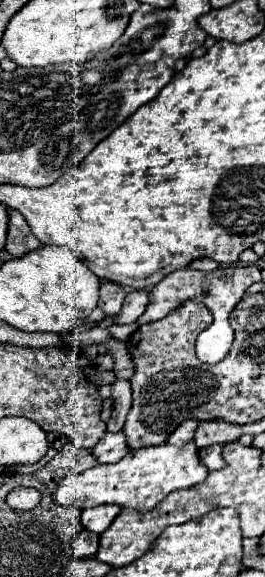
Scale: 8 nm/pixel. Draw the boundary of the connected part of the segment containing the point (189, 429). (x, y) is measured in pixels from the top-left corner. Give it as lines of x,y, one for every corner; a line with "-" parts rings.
190,419
190,421
184,421
182,425
178,425
178,429
176,429
174,433
170,433
170,437
168,437
168,443
170,443
170,445
176,445
176,447
182,447
184,443
192,441
196,425
198,425
198,421
194,421
194,419

